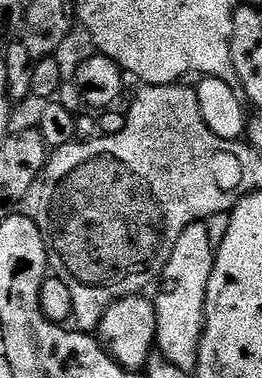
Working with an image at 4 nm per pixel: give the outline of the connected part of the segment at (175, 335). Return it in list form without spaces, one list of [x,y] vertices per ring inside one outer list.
[[[205,222],[191,223],[183,231],[175,243],[170,261],[164,267],[164,282],[166,281],[166,294],[156,297],[156,336],[160,349],[164,349],[163,356],[173,362],[183,362],[186,357],[195,358],[199,354],[199,341],[204,329],[205,291],[209,285],[210,273],[213,269],[215,248],[210,243],[208,226]]]

